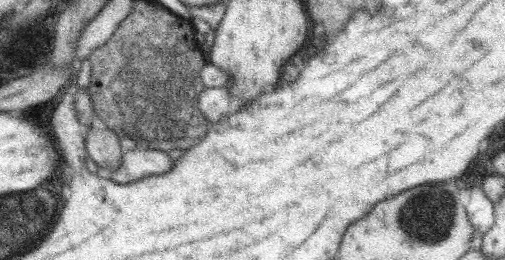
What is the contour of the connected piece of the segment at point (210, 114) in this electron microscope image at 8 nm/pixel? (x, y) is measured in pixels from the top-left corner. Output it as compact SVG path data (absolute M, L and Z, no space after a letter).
M226 87L204 88L198 94L198 111L202 116L213 124L232 112L234 107Z

